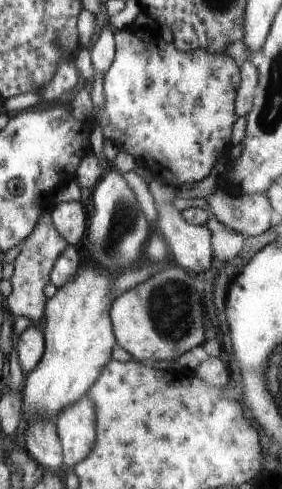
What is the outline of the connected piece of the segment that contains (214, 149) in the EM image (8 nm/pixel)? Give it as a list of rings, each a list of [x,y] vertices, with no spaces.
[[[126,26],[119,29],[114,34],[115,36],[115,57],[112,64],[107,68],[107,71],[102,77],[103,93],[105,94],[106,106],[101,118],[95,121],[95,125],[99,124],[102,127],[103,136],[110,139],[113,145],[120,150],[132,154],[138,166],[142,166],[150,172],[154,180],[160,180],[164,184],[175,186],[176,184],[185,185],[193,182],[204,180],[209,174],[216,160],[225,154],[226,148],[232,138],[233,124],[239,117],[235,110],[236,95],[241,83],[240,69],[227,53],[209,53],[206,51],[192,51],[185,53],[179,51],[172,43],[166,43],[159,32],[154,30],[143,31],[140,27]]]

